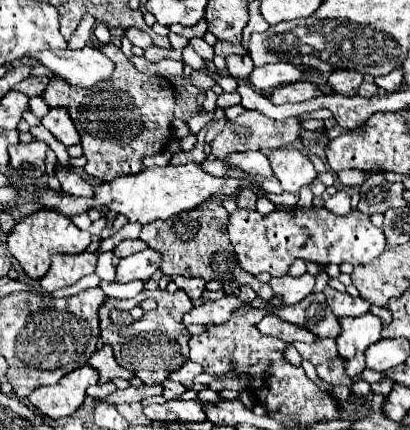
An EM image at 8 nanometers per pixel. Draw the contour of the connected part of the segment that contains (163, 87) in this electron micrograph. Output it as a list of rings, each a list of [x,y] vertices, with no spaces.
[[[103,44],[99,46],[99,50],[103,50],[103,54],[107,54],[107,58],[111,58],[111,62],[115,62],[115,70],[111,74],[111,78],[97,82],[91,88],[75,88],[75,86],[67,86],[65,82],[61,82],[59,78],[49,78],[49,84],[43,92],[43,100],[47,102],[47,106],[51,108],[65,108],[77,128],[77,132],[81,134],[81,146],[85,150],[85,172],[91,174],[93,178],[101,180],[101,182],[111,182],[115,176],[119,174],[137,174],[143,170],[143,156],[151,156],[161,152],[173,138],[173,130],[171,130],[171,120],[173,120],[173,106],[175,106],[175,88],[167,78],[161,76],[147,76],[141,74],[133,68],[133,64],[125,58],[125,54],[115,48],[113,44]]]

